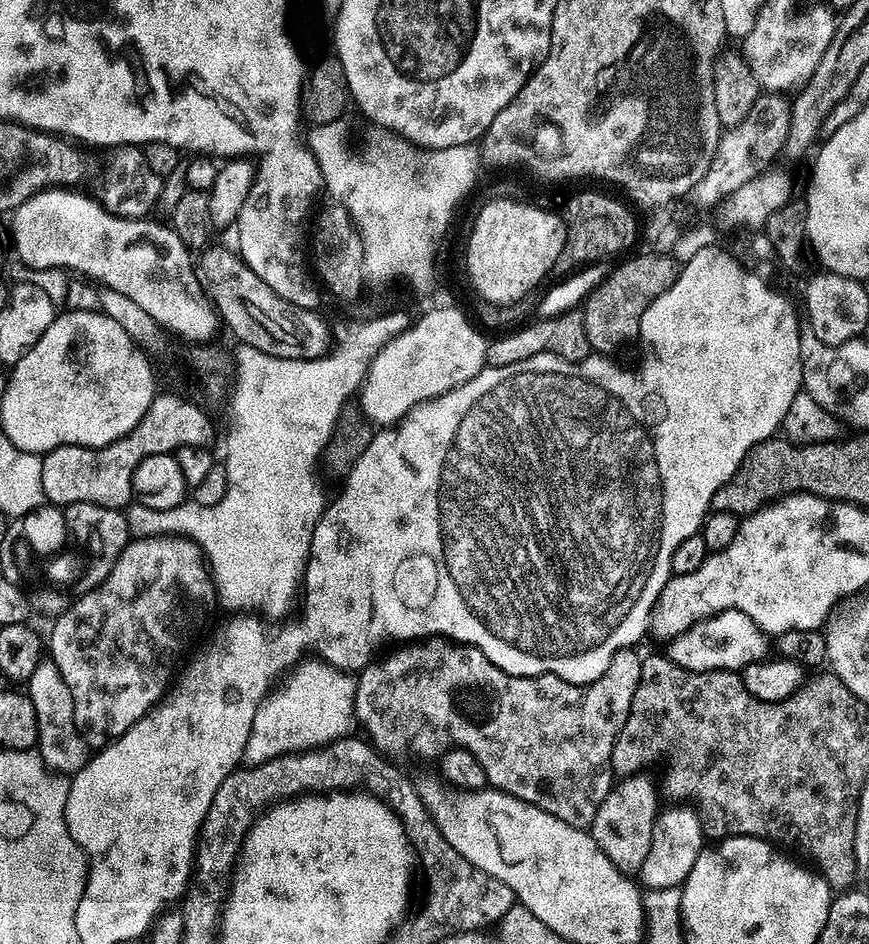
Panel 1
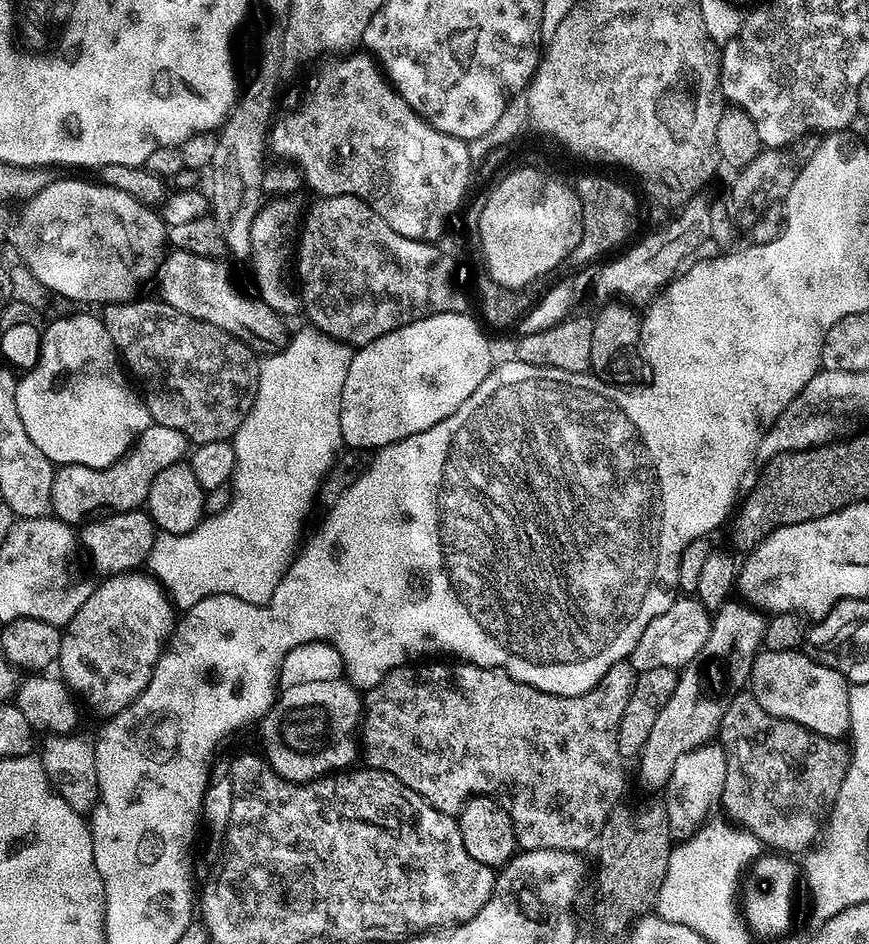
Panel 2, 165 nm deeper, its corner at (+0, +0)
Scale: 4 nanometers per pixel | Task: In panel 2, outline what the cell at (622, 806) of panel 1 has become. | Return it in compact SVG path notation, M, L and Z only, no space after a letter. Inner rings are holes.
M727 602L721 605L712 616L712 630L706 638L706 646L694 654L694 658L683 668L679 669L678 679L674 688L674 694L666 702L666 706L654 718L654 726L650 726L650 738L646 738L644 749L640 751L638 763L640 763L640 776L652 788L663 789L672 777L672 771L678 758L695 748L701 748L709 743L719 733L720 723L724 717L724 711L728 709L729 702L735 693L741 691L749 683L754 658L761 651L764 642L765 617L757 609L747 603Z

